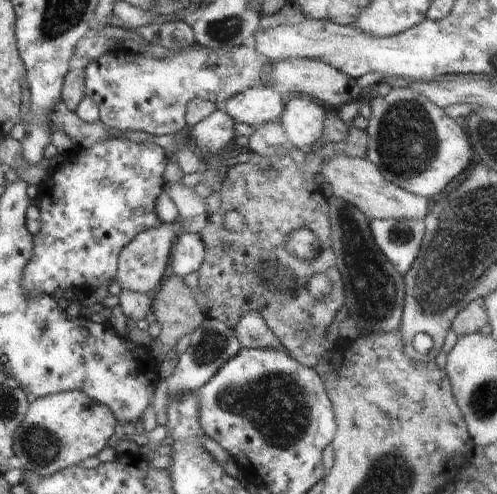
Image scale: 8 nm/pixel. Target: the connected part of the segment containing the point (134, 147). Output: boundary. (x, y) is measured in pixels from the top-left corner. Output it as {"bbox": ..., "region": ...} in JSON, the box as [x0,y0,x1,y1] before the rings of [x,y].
{"bbox":[23,138,166,295],"region":[[[110,138],[108,140],[98,142],[92,145],[89,149],[84,147],[75,146],[73,152],[66,154],[60,167],[49,170],[47,179],[40,184],[40,208],[39,213],[41,216],[40,230],[33,235],[35,247],[32,251],[32,258],[30,262],[25,265],[23,274],[23,287],[25,288],[25,295],[32,293],[47,292],[48,294],[54,293],[58,288],[70,287],[83,287],[94,291],[104,282],[113,282],[114,276],[117,273],[117,260],[120,251],[139,233],[144,229],[155,227],[159,221],[156,220],[154,214],[154,207],[156,198],[162,192],[161,188],[165,182],[162,174],[164,174],[166,158],[165,149],[157,144],[150,142],[134,143],[129,140],[119,140],[117,138]]]}

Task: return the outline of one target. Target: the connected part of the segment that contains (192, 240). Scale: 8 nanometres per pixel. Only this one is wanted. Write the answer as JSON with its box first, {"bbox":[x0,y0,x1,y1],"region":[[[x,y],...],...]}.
{"bbox":[172,232,205,278],"region":[[[179,232],[172,248],[172,270],[184,278],[196,272],[205,257],[205,246],[199,233]]]}

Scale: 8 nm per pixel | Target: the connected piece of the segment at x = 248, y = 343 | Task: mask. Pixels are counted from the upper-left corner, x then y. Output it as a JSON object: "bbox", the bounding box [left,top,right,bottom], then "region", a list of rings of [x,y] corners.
{"bbox":[234,310,290,357],"region":[[[248,310],[244,313],[234,329],[236,338],[240,341],[242,347],[284,351],[290,357],[290,352],[274,336],[258,310]]]}

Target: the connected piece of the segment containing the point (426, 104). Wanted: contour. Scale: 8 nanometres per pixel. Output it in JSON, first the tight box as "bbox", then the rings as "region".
{"bbox":[365,87,475,199],"region":[[[403,87],[402,89],[385,89],[384,96],[382,93],[380,93],[377,98],[371,101],[370,105],[371,117],[369,118],[369,126],[365,130],[369,136],[369,141],[367,142],[366,158],[372,162],[376,168],[380,169],[382,176],[384,176],[388,182],[396,184],[397,187],[403,188],[413,195],[420,195],[421,197],[430,199],[432,196],[436,196],[436,194],[440,194],[440,192],[446,190],[448,186],[451,187],[458,180],[460,174],[462,174],[462,171],[466,170],[466,167],[475,160],[473,148],[470,144],[469,136],[466,134],[466,130],[460,127],[460,125],[456,123],[455,119],[446,114],[442,107],[432,104],[420,93],[415,93],[411,88],[406,89]]]}

